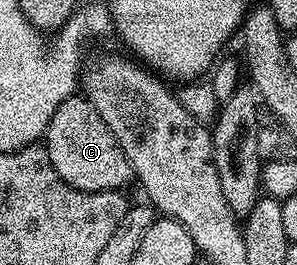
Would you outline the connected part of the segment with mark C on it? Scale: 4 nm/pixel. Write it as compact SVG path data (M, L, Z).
M74 95L59 103L59 111L51 115L51 123L43 138L55 171L71 187L88 193L102 193L112 189L121 191L128 181L134 180L133 169L127 155L119 147L111 127L99 119L99 111L84 95Z

